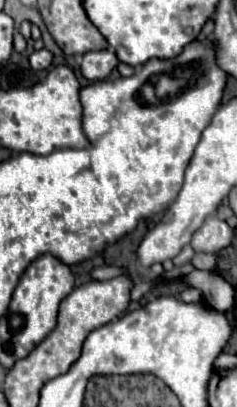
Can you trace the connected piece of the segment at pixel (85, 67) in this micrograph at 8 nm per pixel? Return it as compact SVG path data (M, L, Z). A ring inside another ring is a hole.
M105 48L105 50L93 50L93 52L87 52L83 56L83 62L81 62L81 72L87 80L95 82L95 80L103 80L109 76L109 72L117 66L117 56L111 48Z

